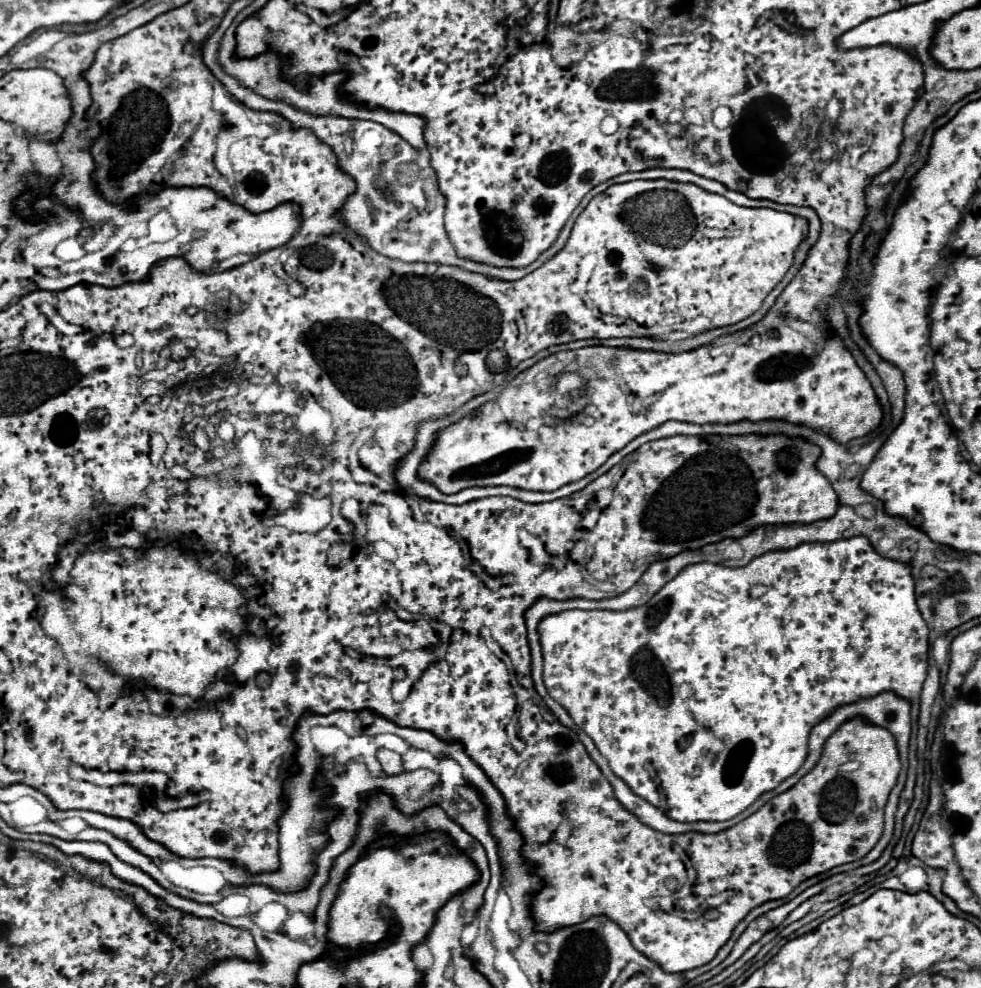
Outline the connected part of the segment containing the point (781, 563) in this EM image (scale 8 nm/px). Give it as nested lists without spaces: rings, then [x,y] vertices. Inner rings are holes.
[[[852,537],[852,539],[842,539],[842,541],[834,541],[834,543],[804,543],[804,545],[798,545],[798,547],[796,547],[796,549],[788,549],[788,551],[772,551],[772,553],[764,553],[764,555],[760,555],[760,557],[756,557],[756,559],[754,559],[754,561],[750,561],[750,563],[748,563],[748,565],[746,565],[746,567],[740,567],[740,569],[730,569],[730,567],[724,567],[724,565],[714,565],[714,563],[696,563],[696,565],[688,565],[688,567],[686,567],[686,569],[684,569],[684,571],[680,571],[680,573],[678,573],[678,575],[676,575],[676,579],[672,579],[672,581],[670,581],[670,583],[666,583],[666,585],[664,585],[664,587],[662,587],[662,589],[660,589],[660,591],[658,591],[658,593],[656,593],[656,595],[654,595],[654,597],[652,597],[652,599],[650,599],[650,601],[648,601],[648,603],[646,603],[646,605],[642,605],[642,607],[636,607],[636,609],[628,609],[628,611],[578,611],[578,609],[574,609],[574,611],[564,611],[564,613],[558,613],[558,615],[552,615],[552,617],[546,617],[546,619],[544,619],[544,621],[542,621],[542,623],[540,623],[540,643],[542,643],[542,655],[544,655],[544,677],[546,677],[546,689],[548,689],[548,693],[550,693],[550,697],[552,697],[552,699],[554,699],[554,701],[558,701],[558,703],[560,703],[560,705],[562,705],[562,707],[564,707],[564,709],[566,709],[566,711],[568,711],[568,713],[570,713],[570,717],[572,717],[572,719],[574,719],[574,723],[576,723],[576,725],[578,725],[578,727],[580,727],[580,729],[584,729],[584,733],[586,733],[586,735],[588,735],[588,737],[590,737],[590,739],[592,739],[592,741],[594,741],[594,743],[596,743],[596,747],[598,747],[598,751],[600,751],[600,753],[602,753],[602,755],[604,755],[604,757],[606,757],[606,759],[608,759],[608,763],[610,763],[610,769],[612,769],[612,771],[614,771],[614,773],[616,773],[616,775],[618,775],[618,777],[620,777],[620,779],[622,779],[622,781],[626,781],[626,783],[628,783],[628,785],[632,785],[632,791],[634,791],[634,793],[636,793],[636,795],[640,795],[640,797],[644,797],[644,799],[646,799],[646,801],[650,801],[650,803],[652,803],[652,805],[656,805],[656,807],[658,807],[658,809],[662,809],[662,811],[664,811],[664,813],[666,813],[666,815],[668,815],[668,817],[672,817],[672,819],[674,819],[674,821],[688,821],[688,823],[692,823],[692,821],[726,821],[726,819],[732,819],[732,817],[736,817],[736,815],[738,815],[738,813],[742,813],[742,811],[744,811],[744,809],[746,809],[746,807],[748,807],[748,805],[752,805],[752,803],[754,803],[754,801],[756,801],[756,799],[758,799],[758,795],[762,795],[762,793],[766,793],[766,791],[772,791],[772,789],[776,789],[776,787],[778,787],[778,785],[780,785],[780,783],[782,783],[782,781],[784,781],[784,779],[786,779],[786,777],[790,777],[790,775],[792,775],[792,773],[796,773],[796,771],[798,771],[798,767],[800,767],[800,765],[802,765],[802,763],[804,763],[804,759],[806,759],[806,747],[808,747],[808,733],[810,733],[810,727],[814,727],[814,725],[816,725],[816,723],[818,723],[818,721],[820,721],[820,719],[824,719],[824,717],[826,717],[826,715],[828,715],[828,713],[832,713],[832,711],[834,711],[834,709],[836,709],[836,707],[840,707],[840,705],[844,705],[844,703],[854,703],[854,701],[858,701],[858,699],[860,699],[860,697],[872,697],[872,695],[878,695],[878,693],[882,693],[882,691],[894,691],[894,693],[896,693],[896,695],[900,695],[900,697],[904,697],[904,699],[908,699],[908,701],[910,701],[910,703],[912,703],[912,719],[914,719],[914,721],[916,721],[916,719],[918,719],[918,703],[920,703],[920,691],[922,691],[922,683],[924,683],[924,679],[926,679],[926,671],[928,671],[928,650],[929,650],[929,647],[930,647],[930,643],[929,643],[929,641],[928,641],[928,640],[929,640],[929,632],[930,632],[930,630],[929,630],[929,628],[928,628],[928,625],[926,625],[926,623],[924,623],[924,619],[922,619],[922,615],[920,615],[920,611],[918,611],[918,607],[916,607],[916,597],[914,597],[914,579],[912,579],[912,573],[910,573],[910,567],[908,567],[908,565],[904,565],[904,563],[898,563],[898,561],[892,561],[892,559],[884,559],[884,557],[880,557],[880,555],[878,555],[878,553],[876,553],[876,551],[874,551],[874,549],[872,549],[872,545],[870,545],[870,543],[868,543],[868,539],[866,539],[866,537]],[[764,585],[766,585],[766,593],[764,593]],[[748,587],[752,587],[752,589],[750,589],[750,595],[752,595],[752,597],[760,597],[760,595],[762,595],[762,593],[764,593],[764,595],[762,595],[762,597],[760,597],[760,599],[750,599],[750,597],[748,597]]]

